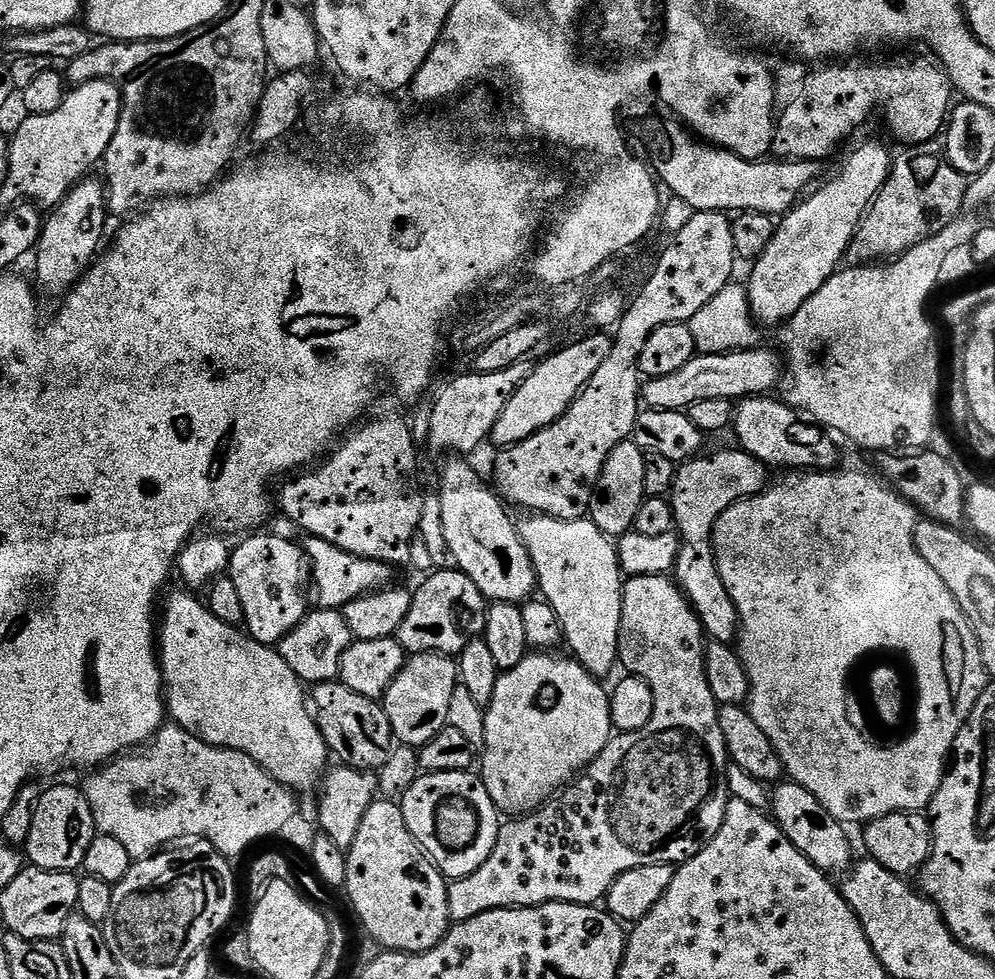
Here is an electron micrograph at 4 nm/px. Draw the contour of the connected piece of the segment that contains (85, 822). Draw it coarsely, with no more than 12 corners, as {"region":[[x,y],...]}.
{"region":[[41,791],[31,867],[75,873],[97,834],[87,795]]}

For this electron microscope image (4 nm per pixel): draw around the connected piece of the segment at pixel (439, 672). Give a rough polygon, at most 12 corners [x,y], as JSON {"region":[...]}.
{"region":[[417,652],[382,697],[393,737],[419,749],[448,727],[458,664]]}

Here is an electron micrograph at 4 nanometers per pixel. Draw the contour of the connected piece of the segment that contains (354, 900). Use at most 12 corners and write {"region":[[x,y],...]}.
{"region":[[395,800],[347,849],[348,900],[389,952],[448,933],[449,881]]}

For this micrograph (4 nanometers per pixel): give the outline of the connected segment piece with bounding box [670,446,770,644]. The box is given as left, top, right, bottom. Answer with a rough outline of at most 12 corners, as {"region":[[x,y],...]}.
{"region":[[736,446],[694,456],[670,493],[674,579],[705,633],[739,637],[718,574],[716,521],[770,484]]}

